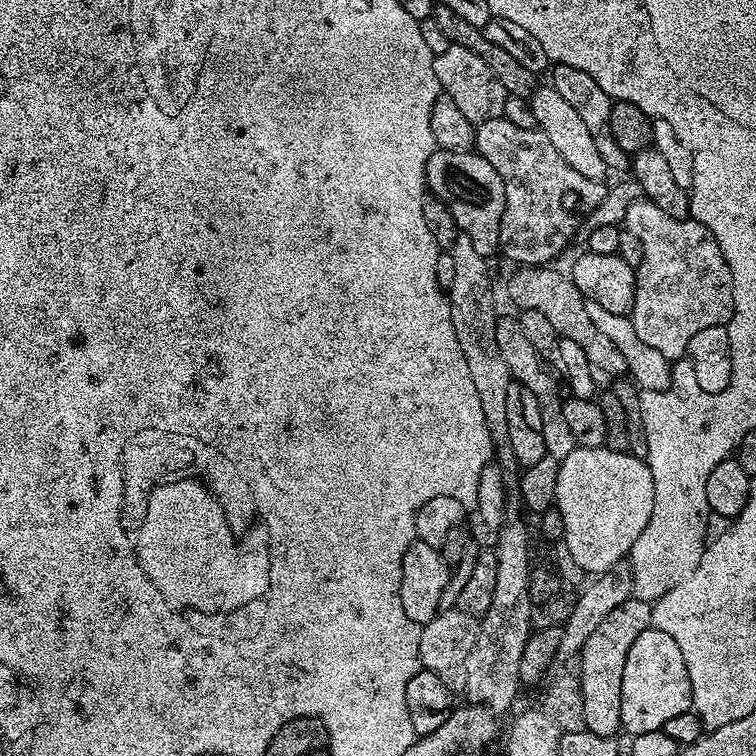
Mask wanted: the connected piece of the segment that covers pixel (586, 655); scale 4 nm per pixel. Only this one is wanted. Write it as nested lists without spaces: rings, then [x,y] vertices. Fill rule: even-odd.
[[[629,598],[617,606],[611,614],[586,638],[580,660],[580,685],[582,686],[582,715],[586,717],[585,729],[599,736],[615,737],[621,731],[622,722],[622,670],[626,670],[626,654],[634,646],[634,638],[650,627],[652,605]],[[617,732],[617,733],[616,733]]]

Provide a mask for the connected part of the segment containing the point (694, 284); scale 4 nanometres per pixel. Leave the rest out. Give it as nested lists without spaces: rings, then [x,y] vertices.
[[[641,198],[626,210],[623,227],[638,238],[638,242],[642,242],[642,262],[635,268],[634,306],[630,313],[634,334],[638,334],[646,346],[658,350],[658,354],[665,356],[668,361],[676,362],[679,356],[685,355],[690,338],[694,338],[698,330],[706,330],[706,326],[727,325],[732,317],[734,294],[730,266],[726,266],[722,250],[706,226],[691,218],[670,218],[649,200]]]

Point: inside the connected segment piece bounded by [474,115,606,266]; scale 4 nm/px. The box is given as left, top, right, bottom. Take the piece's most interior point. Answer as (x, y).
(546, 199)

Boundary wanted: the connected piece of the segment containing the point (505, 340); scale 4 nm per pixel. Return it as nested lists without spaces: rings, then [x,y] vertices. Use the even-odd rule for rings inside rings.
[[[501,315],[497,319],[494,334],[498,337],[498,351],[502,354],[502,359],[506,361],[513,381],[519,384],[531,399],[532,396],[536,399],[536,412],[540,415],[538,427],[542,434],[542,442],[546,442],[548,455],[559,461],[564,460],[566,454],[570,454],[570,450],[574,450],[578,445],[574,442],[574,433],[570,431],[570,426],[562,415],[565,397],[560,396],[560,388],[556,385],[555,378],[548,373],[547,366],[540,361],[543,360],[542,353],[534,350],[534,345],[527,340],[526,333],[522,330],[520,321],[515,315]]]

